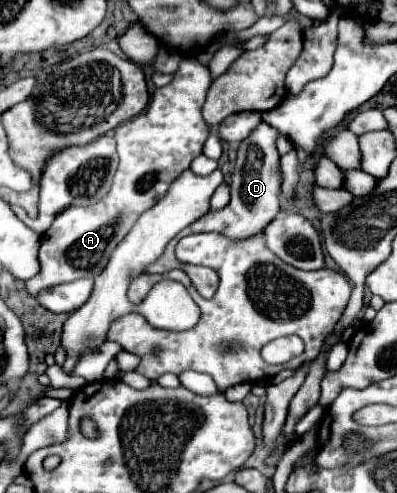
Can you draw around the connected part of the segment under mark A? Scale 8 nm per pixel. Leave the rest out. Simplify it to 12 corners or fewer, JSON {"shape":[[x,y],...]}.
{"shape":[[183,56],[147,110],[115,128],[97,204],[41,236],[37,298],[95,278],[135,220],[201,154],[209,68]]}

